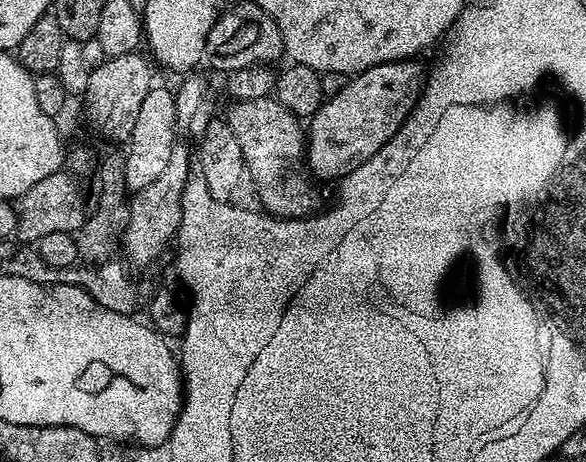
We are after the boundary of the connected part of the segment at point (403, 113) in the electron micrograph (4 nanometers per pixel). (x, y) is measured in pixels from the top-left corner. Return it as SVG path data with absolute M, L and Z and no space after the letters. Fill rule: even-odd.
M412 58L373 66L358 73L357 78L322 105L313 120L315 145L309 148L309 168L316 177L349 175L395 137L419 103L425 87L425 68L423 72L419 62Z

